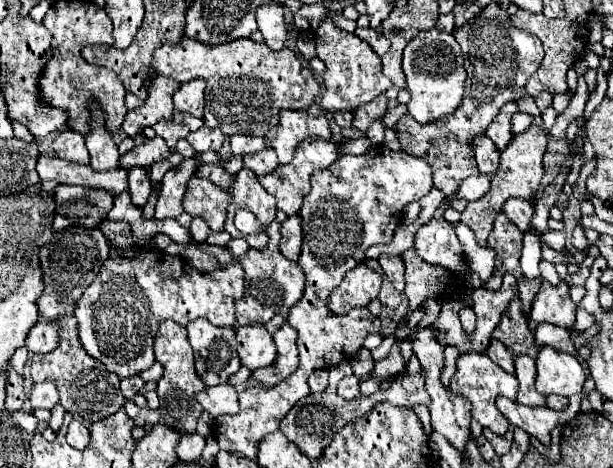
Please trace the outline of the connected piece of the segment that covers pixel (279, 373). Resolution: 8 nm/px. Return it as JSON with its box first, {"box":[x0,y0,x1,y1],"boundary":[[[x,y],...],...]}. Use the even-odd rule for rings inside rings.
{"box":[251,323,299,385],"boundary":[[[285,323],[275,335],[275,344],[277,347],[277,358],[273,365],[255,369],[251,373],[251,379],[261,381],[263,385],[277,385],[283,379],[287,379],[291,373],[295,373],[299,365],[299,353],[297,353],[297,331]]]}

